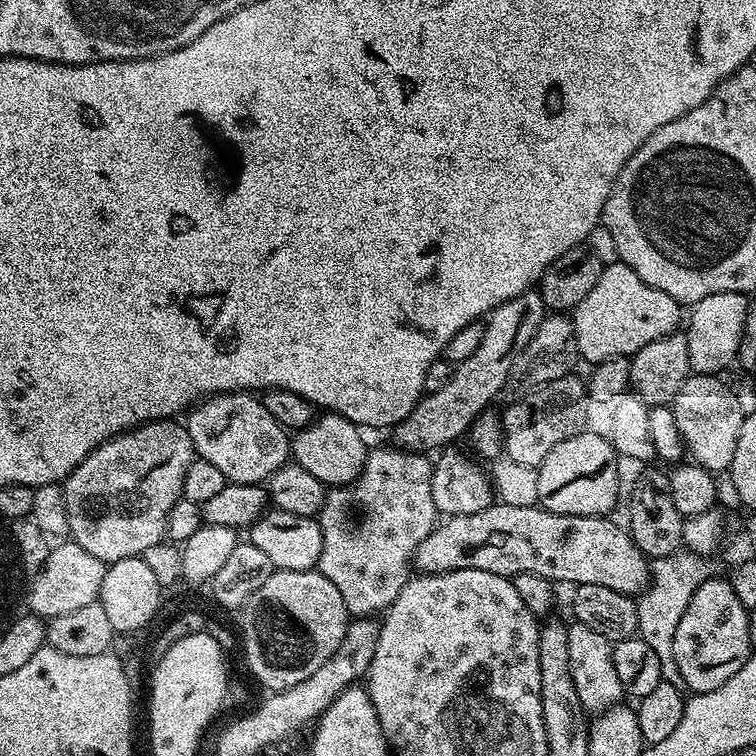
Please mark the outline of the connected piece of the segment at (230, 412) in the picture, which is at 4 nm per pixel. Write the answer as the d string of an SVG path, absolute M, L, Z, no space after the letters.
M223 392L200 401L187 413L192 451L212 463L229 484L263 485L274 470L290 460L289 433L266 410L263 399L250 392Z

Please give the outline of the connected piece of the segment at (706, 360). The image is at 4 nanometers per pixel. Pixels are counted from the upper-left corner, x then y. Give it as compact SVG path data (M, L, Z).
M742 292L710 294L702 302L691 305L686 316L686 335L690 350L690 366L698 376L715 376L723 368L733 367L738 354L738 342L742 342L742 330L746 326L749 297Z

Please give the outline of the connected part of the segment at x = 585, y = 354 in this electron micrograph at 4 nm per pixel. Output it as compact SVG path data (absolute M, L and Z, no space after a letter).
M617 262L604 267L598 282L594 282L594 290L590 290L590 294L586 294L586 298L582 298L582 302L578 302L570 319L574 326L579 359L588 360L589 365L594 365L615 356L631 358L635 352L642 350L642 346L663 336L673 335L679 329L676 328L679 324L681 327L682 308L674 298L670 298L670 294L662 294L662 290L654 290L654 286L646 286L646 282L642 282L642 278L638 278L638 274L634 274L634 270L630 270L630 266Z

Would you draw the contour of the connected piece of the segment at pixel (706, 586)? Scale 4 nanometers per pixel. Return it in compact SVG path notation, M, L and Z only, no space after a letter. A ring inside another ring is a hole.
M716 579L704 580L702 586L694 590L694 598L690 598L690 606L686 606L686 614L682 614L682 622L678 622L678 630L674 630L674 662L678 662L678 670L684 679L683 687L692 694L718 690L722 682L734 678L734 674L742 670L754 648L750 642L748 609L742 606L742 602L738 602L738 594L734 594L731 579Z

